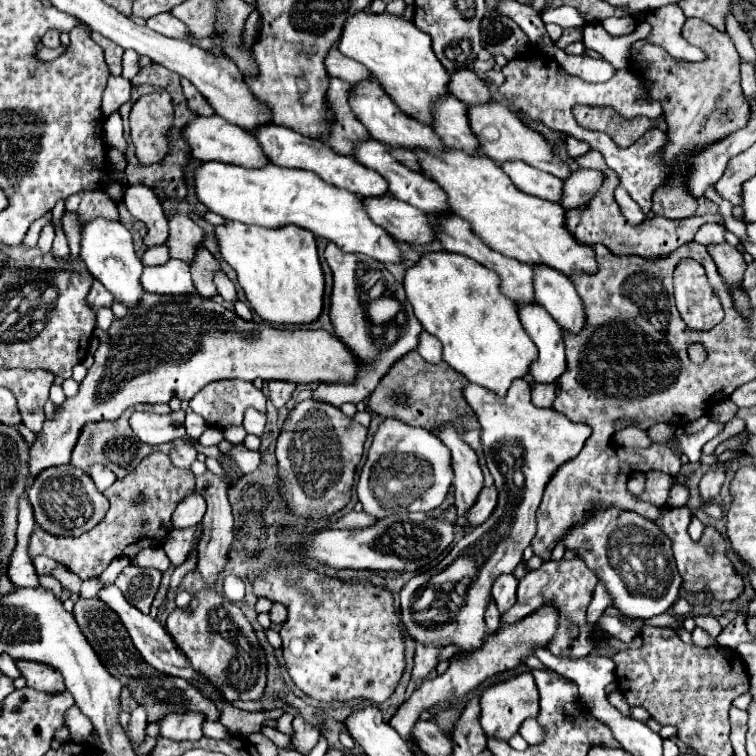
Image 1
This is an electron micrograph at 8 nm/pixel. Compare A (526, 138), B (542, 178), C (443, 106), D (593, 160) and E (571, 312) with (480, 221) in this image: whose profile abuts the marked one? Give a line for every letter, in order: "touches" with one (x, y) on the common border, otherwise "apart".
A: touches (490, 158)
B: touches (524, 191)
C: touches (463, 151)
D: touches (573, 234)
E: touches (553, 269)

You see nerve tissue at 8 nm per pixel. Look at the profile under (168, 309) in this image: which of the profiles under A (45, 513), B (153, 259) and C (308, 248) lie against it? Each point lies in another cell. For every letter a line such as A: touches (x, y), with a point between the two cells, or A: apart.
A: touches (49, 467)
B: apart
C: touches (266, 322)

